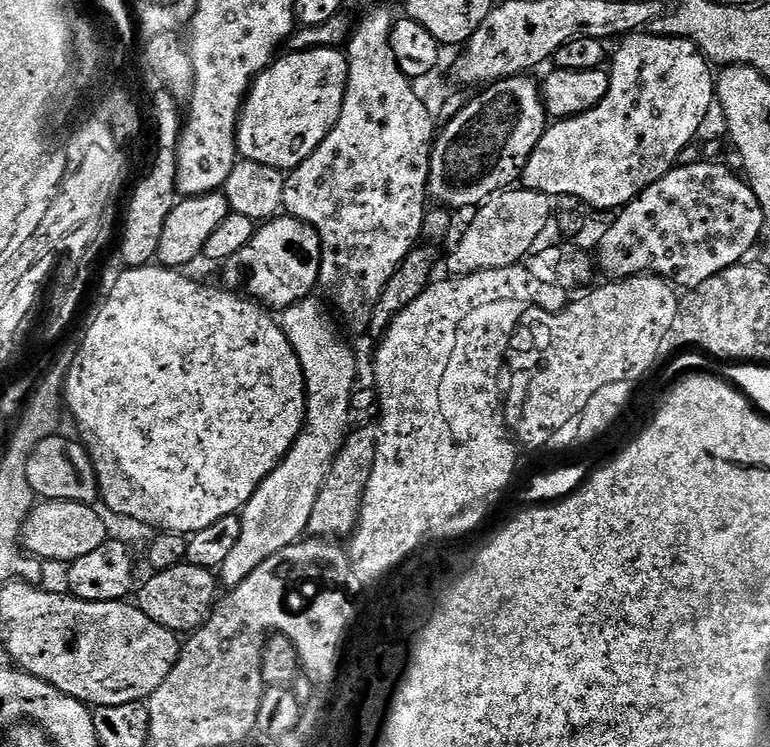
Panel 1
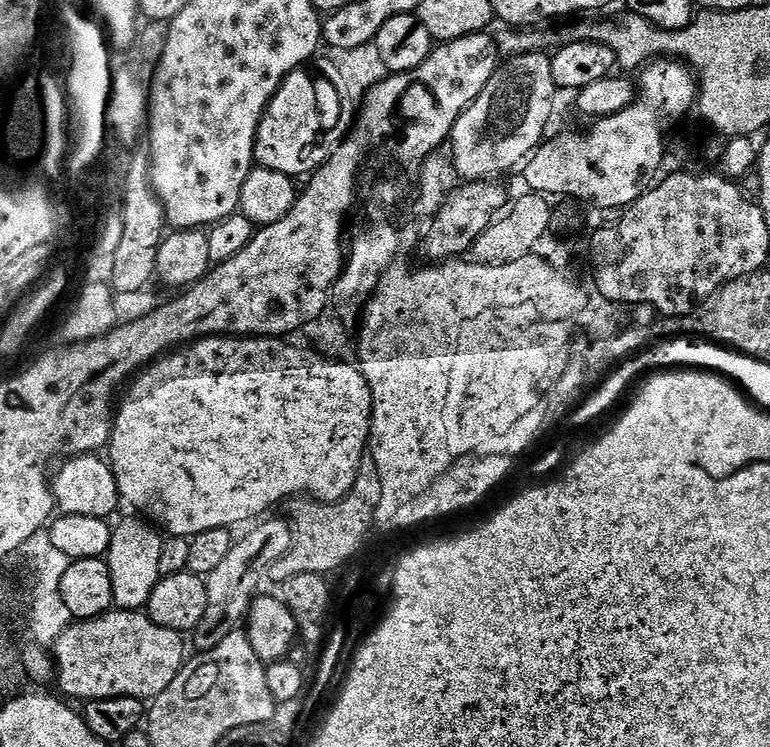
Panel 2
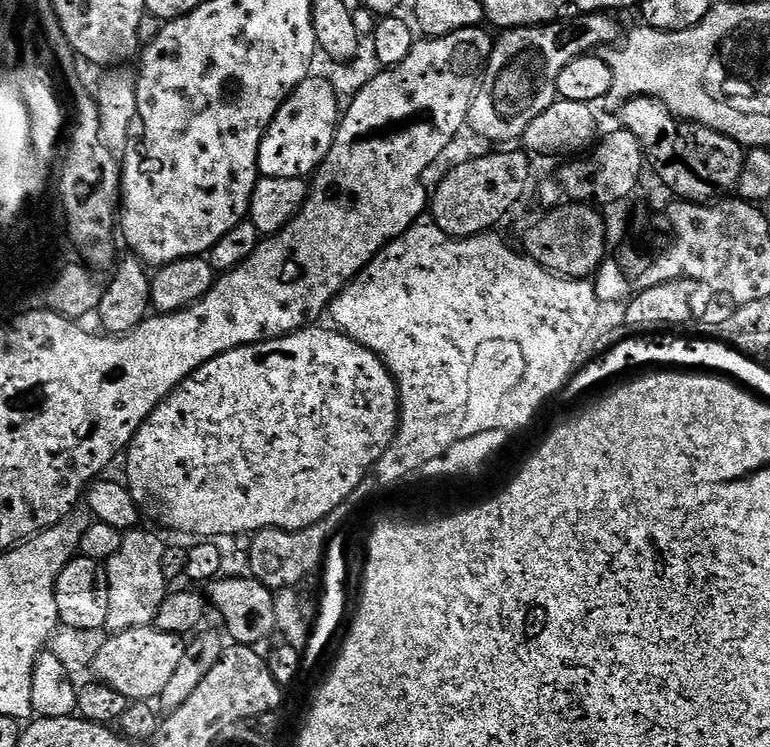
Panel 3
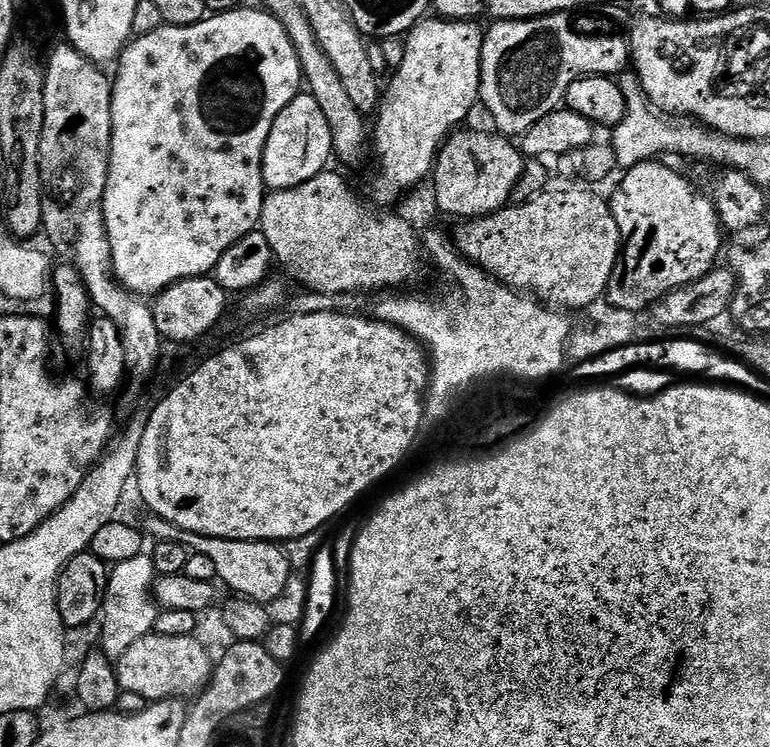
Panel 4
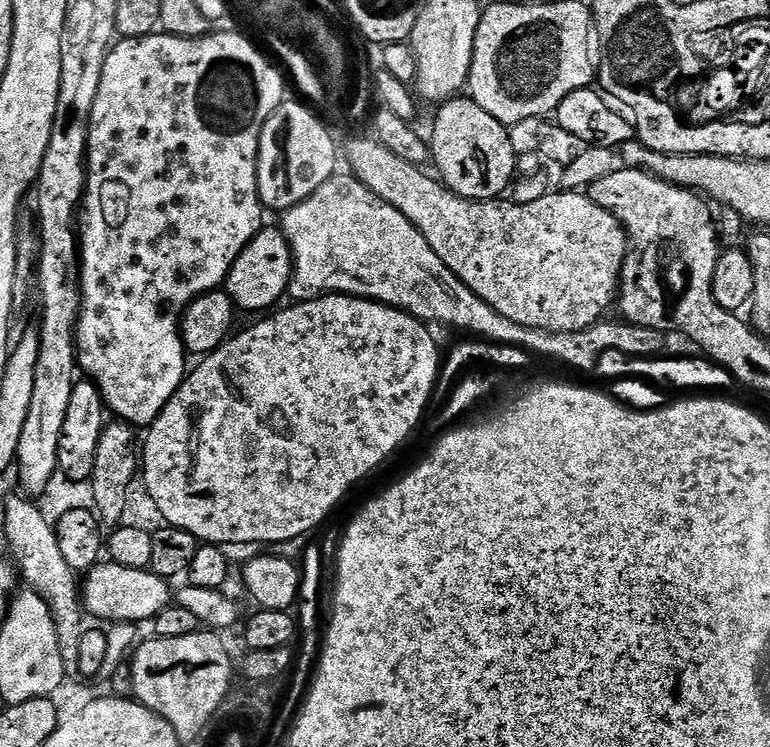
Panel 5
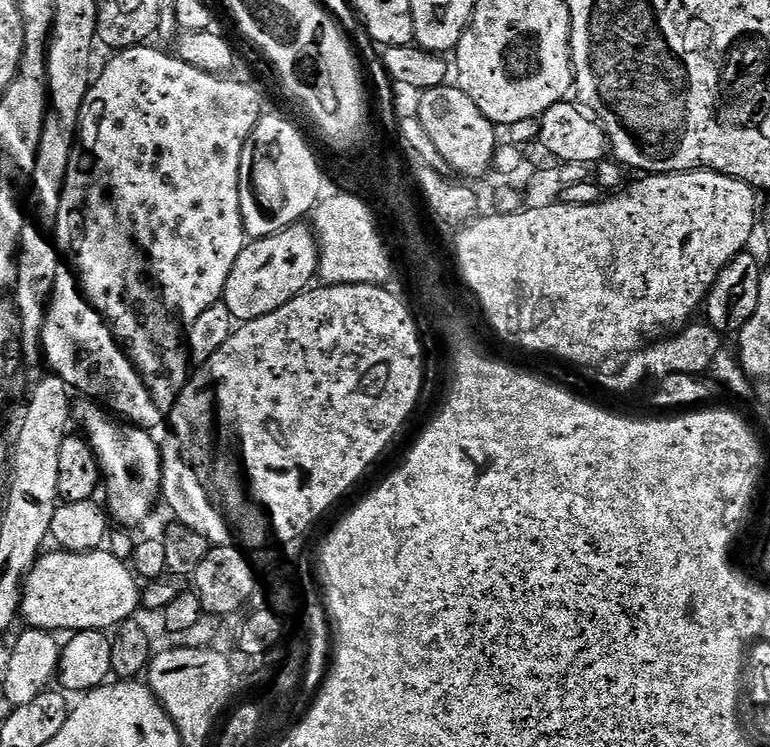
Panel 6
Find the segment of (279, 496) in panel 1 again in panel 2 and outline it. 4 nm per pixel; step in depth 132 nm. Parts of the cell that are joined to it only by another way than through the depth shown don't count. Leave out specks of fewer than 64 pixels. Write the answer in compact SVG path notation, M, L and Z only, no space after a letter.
M285 519L270 520L254 529L246 538L241 541L239 539L220 566L207 575L208 606L203 622L194 630L192 636L199 653L215 651L224 639L243 623L252 599L260 590L258 588L263 574L265 576L277 561L289 552L291 545L291 525Z

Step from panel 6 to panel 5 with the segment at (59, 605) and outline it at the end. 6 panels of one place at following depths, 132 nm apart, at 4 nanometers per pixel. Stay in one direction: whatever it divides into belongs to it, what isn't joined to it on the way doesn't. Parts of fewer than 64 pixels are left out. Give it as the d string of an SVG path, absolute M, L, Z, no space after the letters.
M101 562L95 568L90 569L82 580L82 604L89 617L97 616L107 622L128 623L139 625L140 620L155 621L156 615L166 610L174 600L174 588L167 579L156 576L151 570L142 568L127 568L111 562Z

